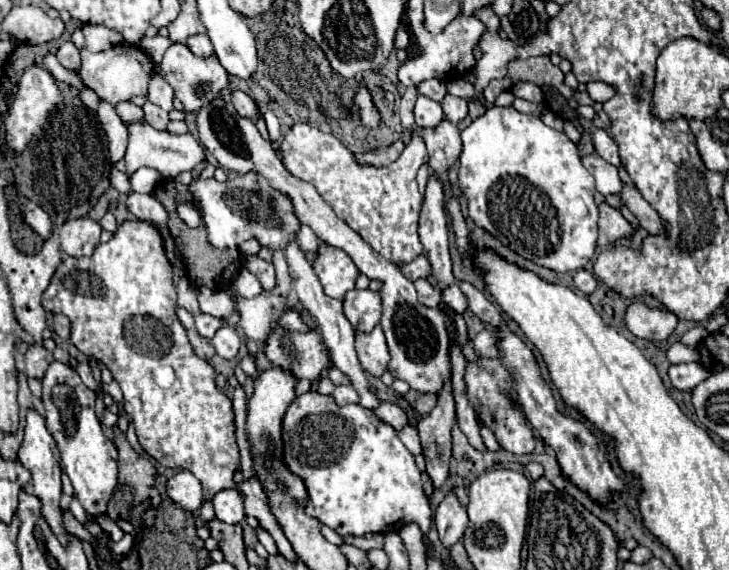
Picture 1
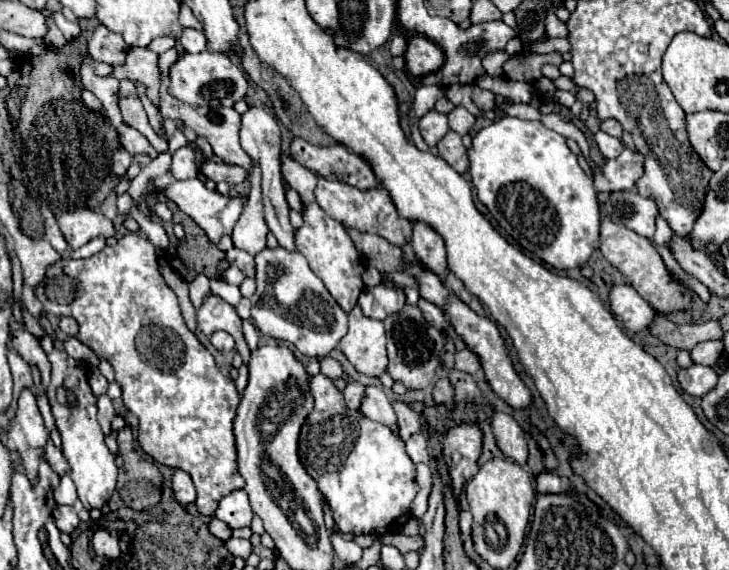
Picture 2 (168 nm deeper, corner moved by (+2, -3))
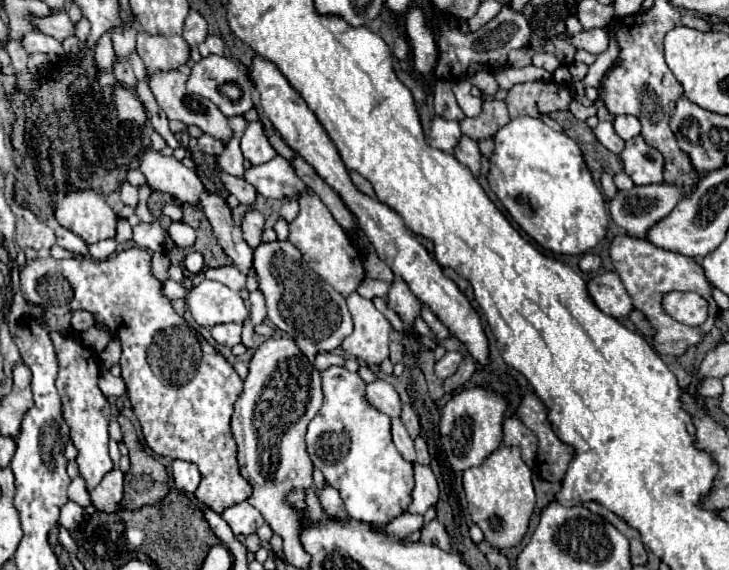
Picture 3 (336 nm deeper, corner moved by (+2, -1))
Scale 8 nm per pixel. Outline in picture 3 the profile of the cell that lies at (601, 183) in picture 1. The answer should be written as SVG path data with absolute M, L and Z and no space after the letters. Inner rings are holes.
M640 135L626 141L626 149L620 157L624 161L624 173L628 173L636 185L664 183L664 157Z

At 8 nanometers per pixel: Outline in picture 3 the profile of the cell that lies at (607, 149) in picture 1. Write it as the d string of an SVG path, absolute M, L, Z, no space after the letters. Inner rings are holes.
M600 121L598 127L594 129L594 133L596 133L598 141L600 141L606 149L610 149L612 153L618 155L618 153L624 149L624 139L620 139L620 137L616 135L616 131L614 131L614 127L612 127L610 121Z

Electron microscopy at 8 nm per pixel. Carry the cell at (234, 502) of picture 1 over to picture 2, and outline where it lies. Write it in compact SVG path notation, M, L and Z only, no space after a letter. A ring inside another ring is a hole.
M238 489L236 493L230 493L226 497L220 499L220 505L214 513L220 521L228 523L232 529L240 529L240 527L248 527L252 521L252 507L248 501L248 495L244 493L244 489Z

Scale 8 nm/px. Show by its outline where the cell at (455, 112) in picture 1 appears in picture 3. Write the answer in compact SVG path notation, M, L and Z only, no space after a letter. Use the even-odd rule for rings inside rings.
M486 101L482 113L474 119L466 117L460 123L460 127L462 127L462 133L472 137L472 139L490 139L508 121L510 121L508 119L508 107L504 101L500 101L500 103L498 101Z

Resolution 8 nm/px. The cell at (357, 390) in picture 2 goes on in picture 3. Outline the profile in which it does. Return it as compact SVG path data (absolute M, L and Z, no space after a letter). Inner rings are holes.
M374 381L374 383L368 383L366 387L366 397L368 401L380 409L382 413L390 415L390 417L400 417L400 407L402 407L402 401L398 397L398 391L386 383L386 381Z

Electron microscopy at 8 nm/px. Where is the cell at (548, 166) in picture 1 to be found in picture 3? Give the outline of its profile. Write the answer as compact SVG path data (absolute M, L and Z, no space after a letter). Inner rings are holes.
M518 117L496 133L494 145L496 149L490 157L490 173L486 177L490 189L498 195L498 199L502 201L510 217L518 223L518 227L526 231L538 245L562 255L580 255L594 249L606 237L606 203L602 193L594 185L594 179L590 177L580 147L574 139L570 139L566 133L550 129L540 119Z

